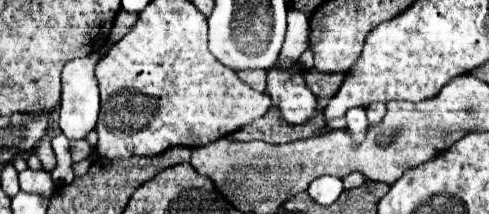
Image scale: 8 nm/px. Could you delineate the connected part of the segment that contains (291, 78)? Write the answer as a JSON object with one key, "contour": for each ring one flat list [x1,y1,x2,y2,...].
{"contour":[[295,65,293,69,269,69,267,73,267,91,273,99,273,105,279,107,281,117,289,123,305,123,317,109,317,97,307,89,303,73,305,71,299,65]]}

